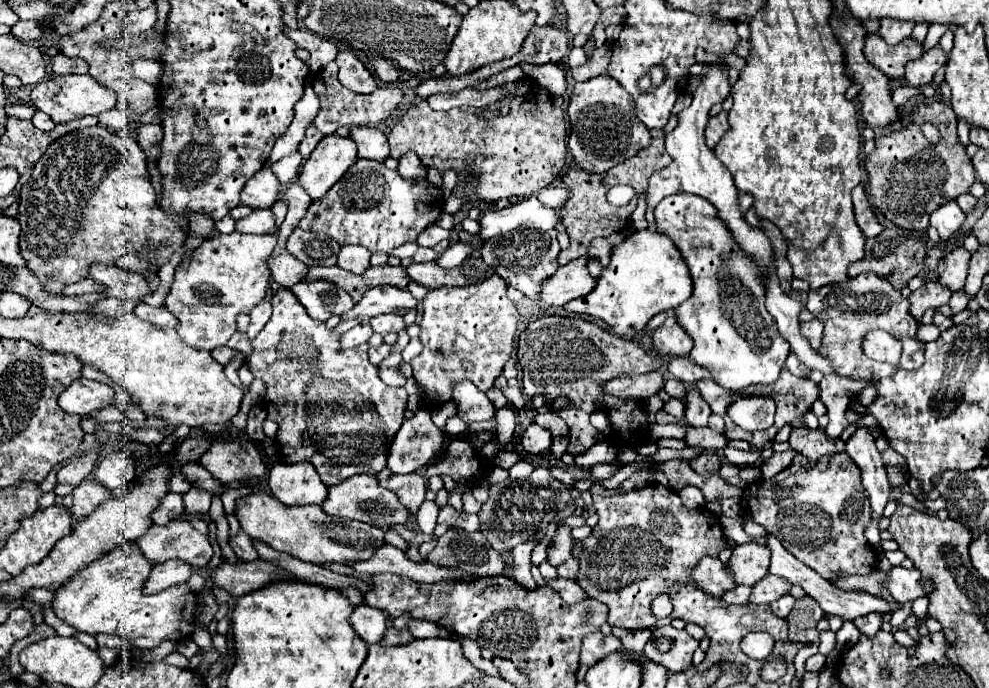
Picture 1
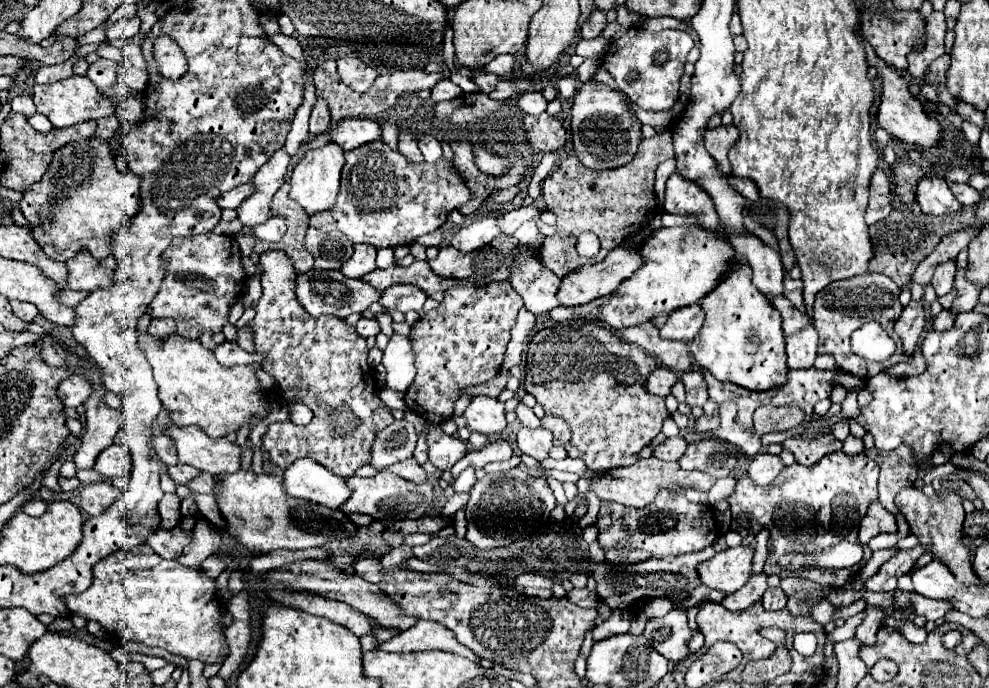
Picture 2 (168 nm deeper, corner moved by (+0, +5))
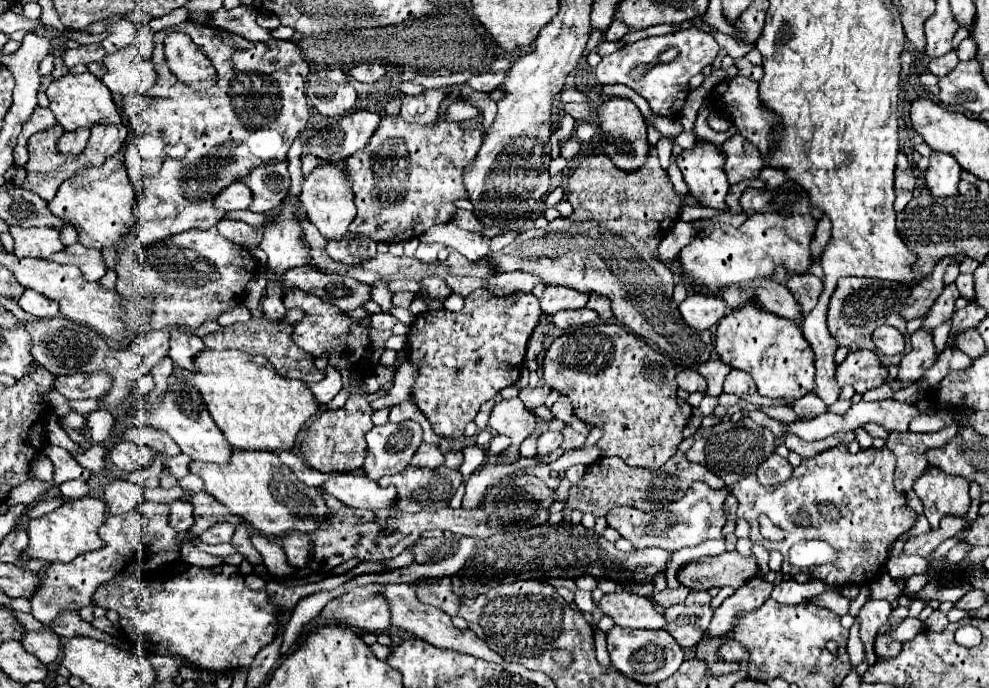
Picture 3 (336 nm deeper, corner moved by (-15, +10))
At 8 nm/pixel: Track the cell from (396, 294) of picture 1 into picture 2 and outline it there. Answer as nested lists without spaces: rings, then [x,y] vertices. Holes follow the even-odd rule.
[[[396,284],[384,290],[384,296],[380,296],[378,300],[386,310],[400,310],[400,312],[408,312],[408,310],[420,310],[422,304],[426,302],[426,294],[410,284]]]

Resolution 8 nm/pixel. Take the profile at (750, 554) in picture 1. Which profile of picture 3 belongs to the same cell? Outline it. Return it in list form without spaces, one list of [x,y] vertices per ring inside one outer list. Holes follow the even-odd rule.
[[[727,551],[717,557],[699,557],[683,565],[677,571],[677,579],[687,589],[713,589],[713,587],[733,587],[739,589],[751,577],[757,575],[755,557],[743,557],[737,551]]]

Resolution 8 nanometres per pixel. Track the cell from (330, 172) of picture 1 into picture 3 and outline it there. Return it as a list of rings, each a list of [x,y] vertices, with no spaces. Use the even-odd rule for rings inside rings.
[[[343,161],[339,163],[323,163],[313,169],[303,183],[303,191],[299,195],[299,201],[307,213],[309,223],[313,223],[325,239],[343,239],[347,233],[347,227],[355,219],[355,205],[353,205],[353,193],[351,193],[351,183],[345,175]]]

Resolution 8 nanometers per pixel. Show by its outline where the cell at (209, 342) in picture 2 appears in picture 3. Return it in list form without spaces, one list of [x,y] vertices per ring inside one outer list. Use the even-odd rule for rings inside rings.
[[[55,317],[55,319],[37,319],[37,321],[27,321],[25,323],[27,333],[33,339],[31,345],[31,355],[35,357],[35,361],[39,361],[47,371],[55,373],[55,375],[69,375],[69,373],[93,373],[95,369],[107,371],[113,377],[113,387],[111,391],[101,399],[105,405],[119,405],[123,403],[129,395],[131,395],[131,385],[143,377],[145,373],[149,373],[161,359],[165,359],[165,355],[169,353],[169,335],[171,331],[179,329],[183,333],[189,335],[197,335],[197,337],[205,337],[209,333],[219,331],[219,323],[217,321],[207,321],[203,323],[203,327],[187,327],[187,325],[171,325],[159,331],[147,331],[145,335],[141,335],[139,339],[135,339],[135,343],[131,343],[127,349],[115,349],[109,347],[109,343],[95,333],[93,329],[73,323],[65,317]]]

